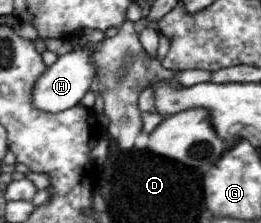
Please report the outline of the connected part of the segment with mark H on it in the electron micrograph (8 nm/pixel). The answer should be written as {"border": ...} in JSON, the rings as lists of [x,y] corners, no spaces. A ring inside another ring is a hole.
{"border":[[[73,50],[57,58],[53,66],[49,66],[35,82],[31,102],[37,110],[43,112],[63,112],[67,108],[73,108],[81,102],[85,92],[91,86],[91,80],[95,76],[95,66],[89,62],[89,50]]]}

